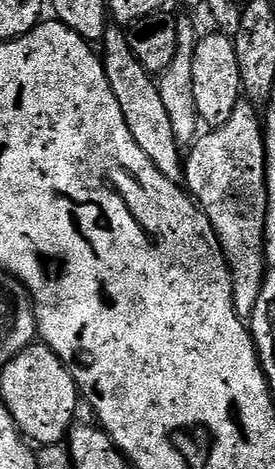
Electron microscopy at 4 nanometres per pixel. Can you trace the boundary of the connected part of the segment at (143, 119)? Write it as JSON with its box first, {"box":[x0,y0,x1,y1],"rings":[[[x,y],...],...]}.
{"box":[101,26,185,185],"rings":[[[111,26],[106,29],[101,41],[101,59],[105,74],[109,78],[109,86],[113,94],[117,94],[117,103],[120,104],[121,114],[125,117],[125,126],[129,126],[129,134],[133,134],[133,142],[137,142],[137,146],[145,150],[145,155],[153,162],[153,166],[157,166],[157,170],[161,170],[161,174],[165,174],[165,178],[169,178],[174,184],[182,185],[185,180],[185,158],[181,152],[179,154],[181,145],[174,136],[173,126],[171,126],[169,113],[165,110],[165,105],[161,100],[156,77],[147,72],[145,66],[141,66],[141,62],[137,62],[127,41],[127,33],[122,27]]]}

